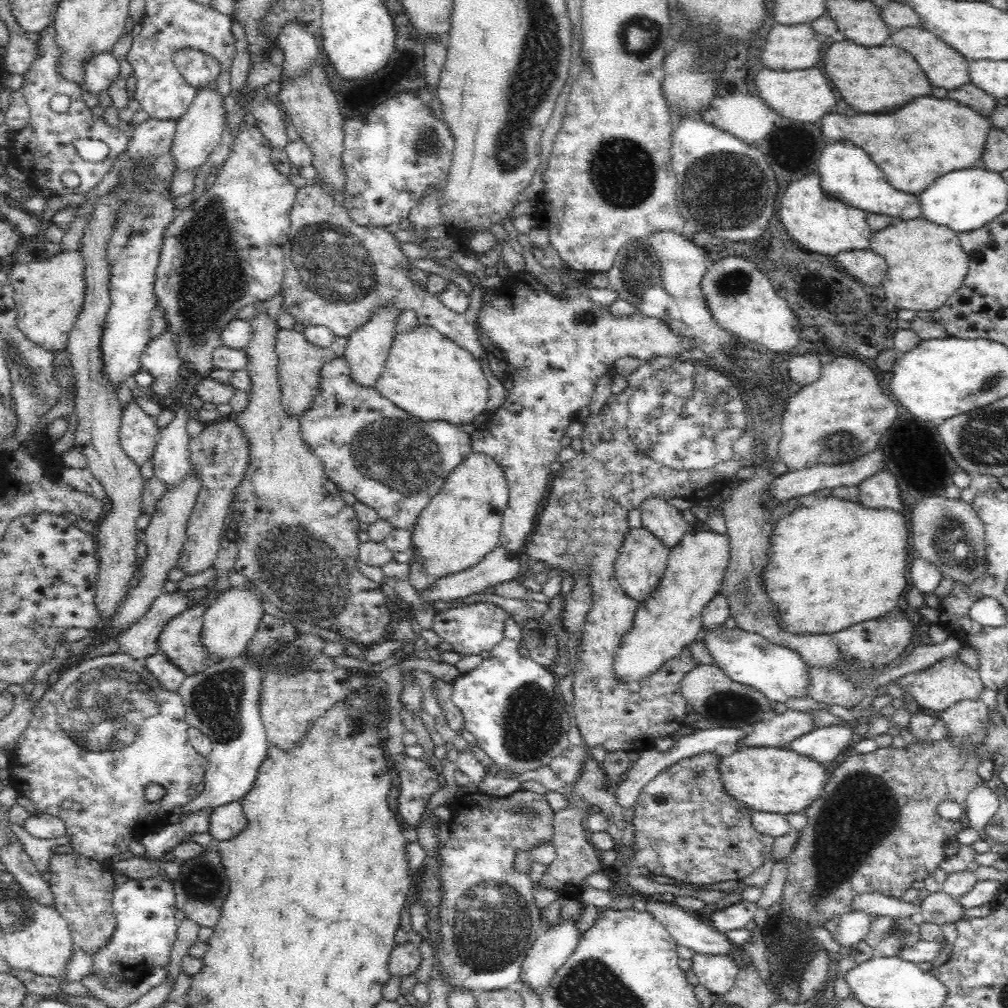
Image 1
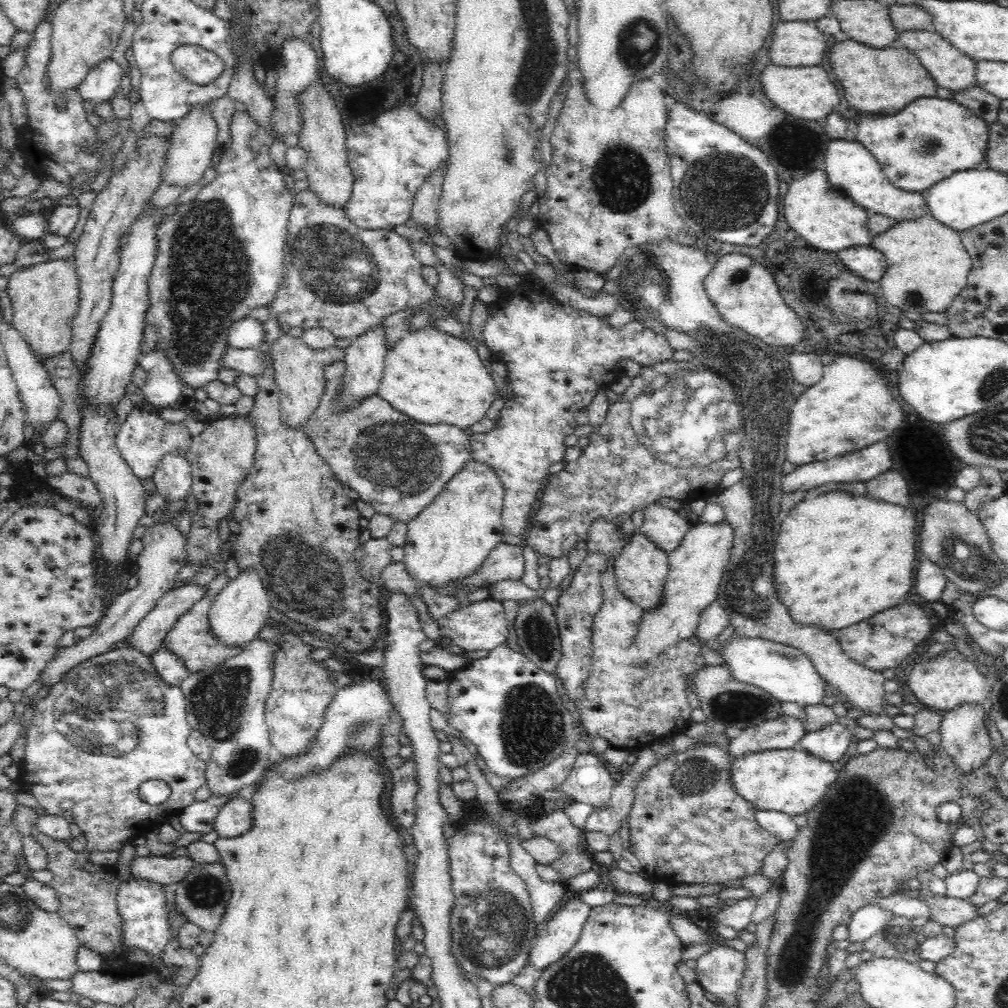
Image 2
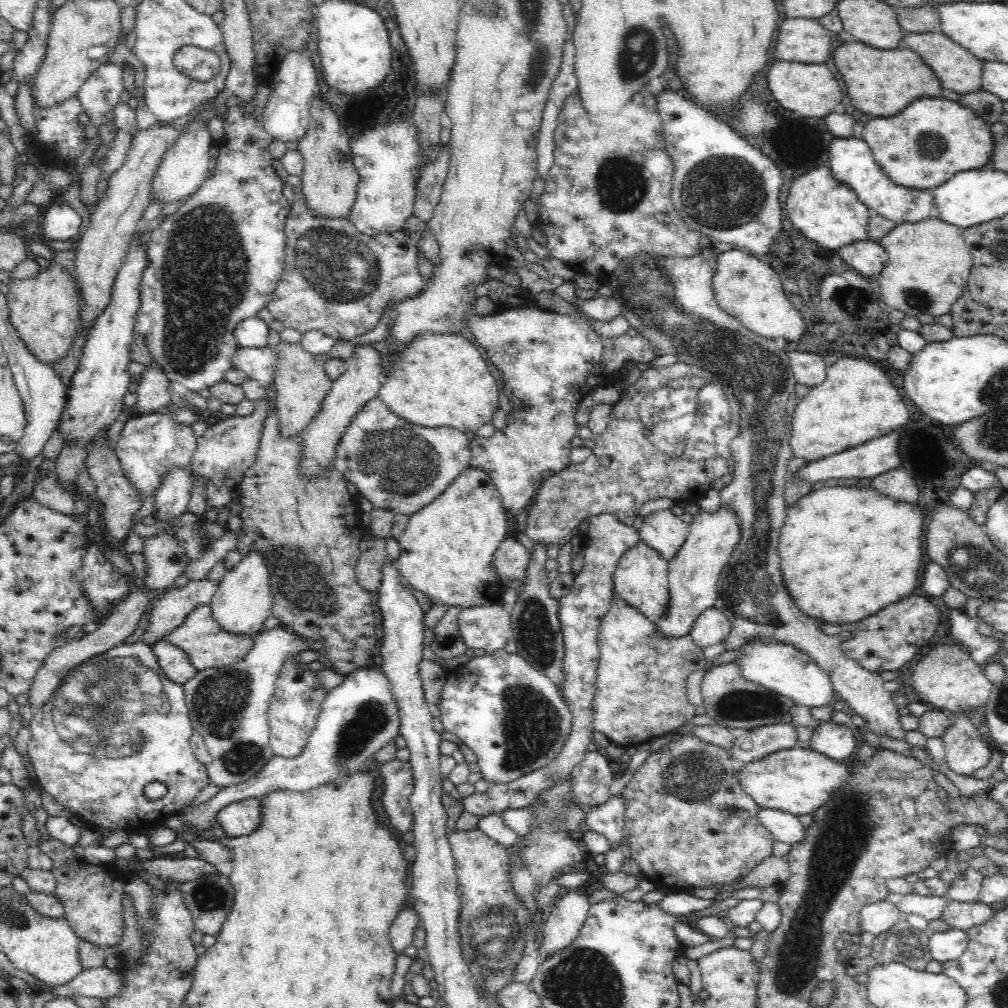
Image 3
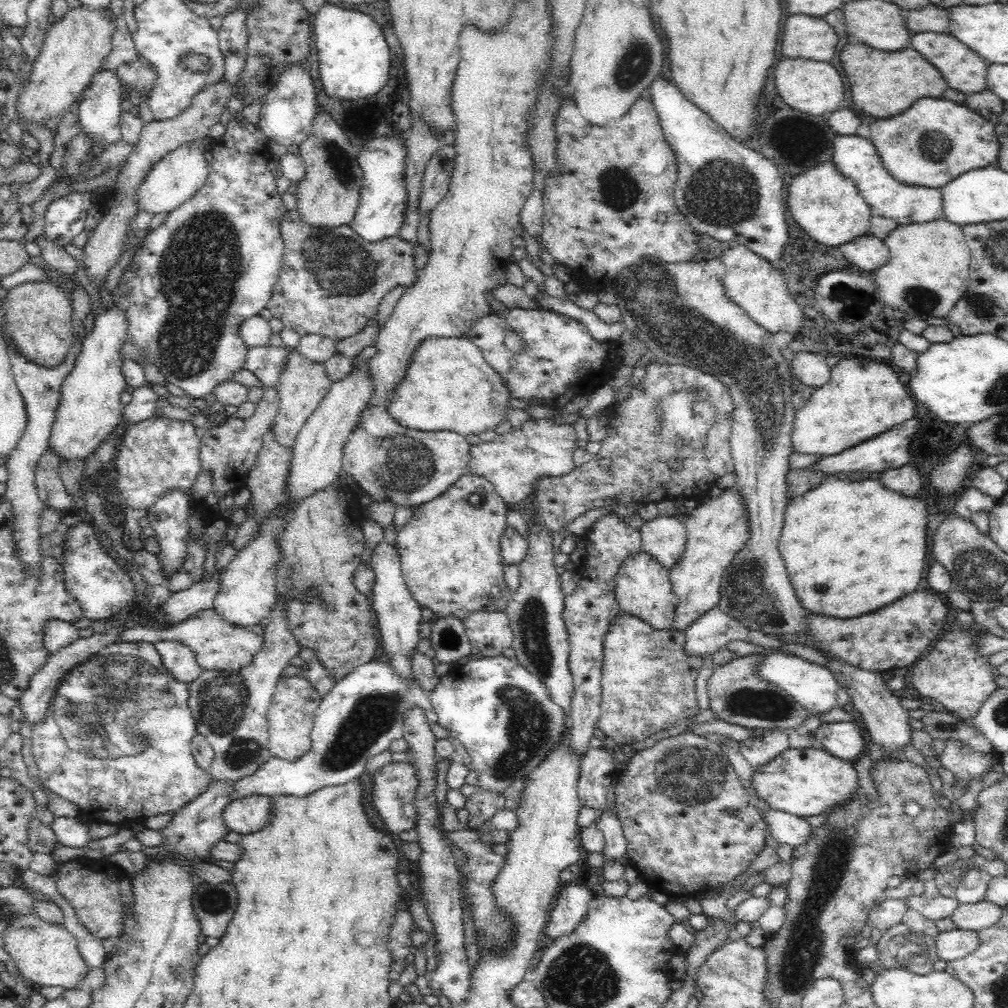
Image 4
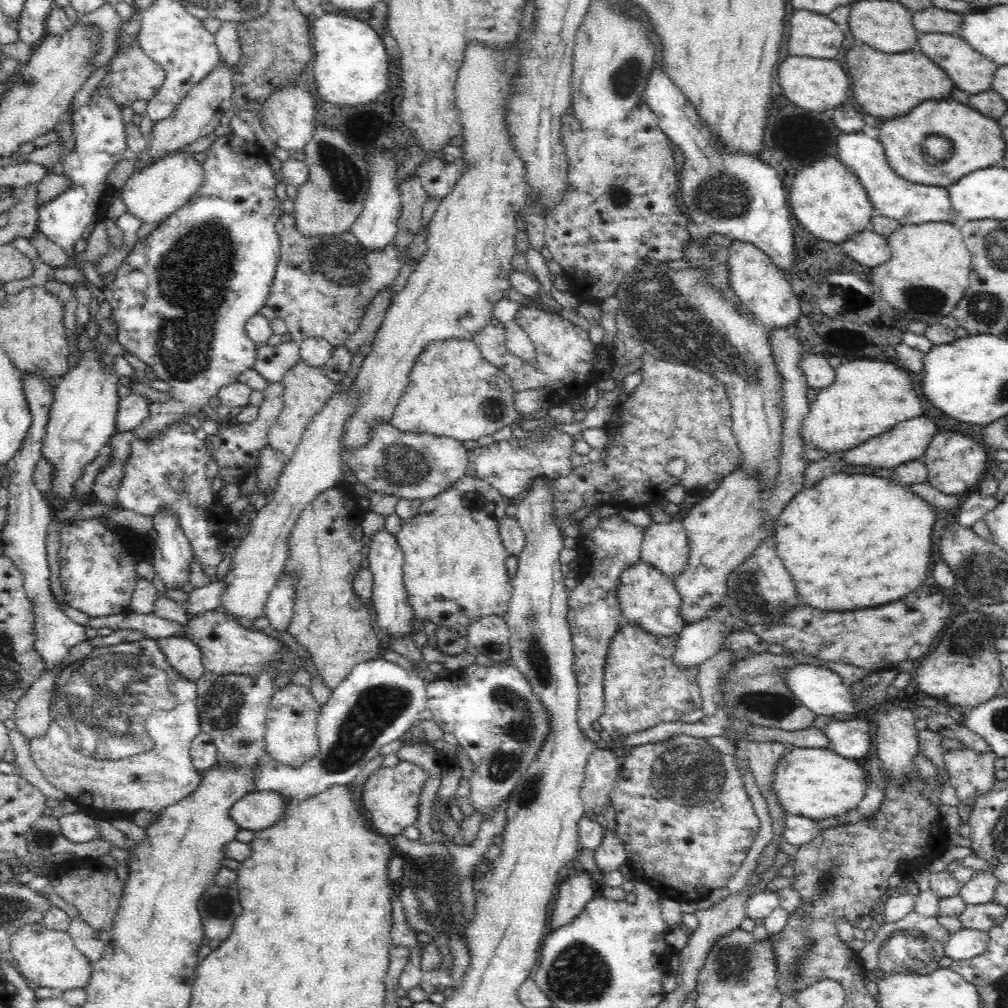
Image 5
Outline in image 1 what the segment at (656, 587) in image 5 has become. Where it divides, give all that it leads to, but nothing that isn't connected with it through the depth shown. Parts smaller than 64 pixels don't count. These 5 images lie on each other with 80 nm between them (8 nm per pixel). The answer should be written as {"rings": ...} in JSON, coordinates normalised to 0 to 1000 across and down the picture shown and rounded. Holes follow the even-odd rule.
{"rings":[[[639,523],[627,524],[623,528],[610,558],[609,571],[621,590],[629,594],[633,599],[646,592],[660,568],[665,545],[656,536],[653,536],[652,532],[640,526]]]}

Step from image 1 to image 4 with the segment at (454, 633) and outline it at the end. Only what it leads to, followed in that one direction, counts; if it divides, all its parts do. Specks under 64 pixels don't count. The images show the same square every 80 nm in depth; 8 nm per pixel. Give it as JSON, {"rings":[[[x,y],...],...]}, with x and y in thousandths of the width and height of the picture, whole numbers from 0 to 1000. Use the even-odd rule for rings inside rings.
{"rings":[[[469,607],[459,620],[467,641],[479,652],[490,653],[507,643],[509,629],[501,607]]]}

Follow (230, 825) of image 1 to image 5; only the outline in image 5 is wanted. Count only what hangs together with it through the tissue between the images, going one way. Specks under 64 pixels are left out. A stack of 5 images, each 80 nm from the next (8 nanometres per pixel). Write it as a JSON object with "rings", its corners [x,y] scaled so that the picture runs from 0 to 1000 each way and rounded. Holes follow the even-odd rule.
{"rings":[[[253,784],[235,794],[229,802],[234,817],[246,823],[261,824],[284,808],[284,790],[271,784]]]}

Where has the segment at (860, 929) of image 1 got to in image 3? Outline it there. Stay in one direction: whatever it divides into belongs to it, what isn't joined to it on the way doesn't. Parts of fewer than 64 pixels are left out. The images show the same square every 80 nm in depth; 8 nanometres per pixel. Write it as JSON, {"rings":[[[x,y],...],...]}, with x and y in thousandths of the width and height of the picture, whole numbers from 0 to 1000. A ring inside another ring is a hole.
{"rings":[[[880,893],[872,894],[855,901],[853,907],[852,921],[856,925],[863,925],[871,930],[873,927],[882,924],[897,909],[889,898]]]}

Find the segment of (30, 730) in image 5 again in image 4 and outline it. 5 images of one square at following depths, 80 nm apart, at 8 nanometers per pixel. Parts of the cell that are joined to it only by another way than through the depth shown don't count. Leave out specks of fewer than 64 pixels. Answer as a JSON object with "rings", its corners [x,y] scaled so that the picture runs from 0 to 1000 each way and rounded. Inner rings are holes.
{"rings":[[[108,623],[104,629],[93,628],[87,633],[79,633],[75,637],[69,638],[59,646],[55,646],[54,649],[49,650],[46,656],[46,661],[42,661],[37,669],[29,677],[28,683],[22,688],[22,690],[18,693],[19,701],[22,707],[22,716],[26,717],[31,722],[34,719],[40,718],[46,712],[49,705],[50,696],[53,695],[54,687],[58,683],[62,673],[76,659],[82,658],[87,655],[91,649],[101,645],[103,641],[107,639],[115,638],[115,634],[122,623]]]}

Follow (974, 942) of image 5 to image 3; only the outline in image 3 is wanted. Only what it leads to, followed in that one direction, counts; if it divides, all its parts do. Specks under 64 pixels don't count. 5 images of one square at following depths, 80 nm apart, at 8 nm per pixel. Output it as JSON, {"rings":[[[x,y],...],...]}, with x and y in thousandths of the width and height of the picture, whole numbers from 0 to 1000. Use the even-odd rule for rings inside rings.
{"rings":[[[943,921],[939,925],[924,925],[918,942],[922,943],[926,952],[938,954],[950,950],[962,938],[960,925]]]}

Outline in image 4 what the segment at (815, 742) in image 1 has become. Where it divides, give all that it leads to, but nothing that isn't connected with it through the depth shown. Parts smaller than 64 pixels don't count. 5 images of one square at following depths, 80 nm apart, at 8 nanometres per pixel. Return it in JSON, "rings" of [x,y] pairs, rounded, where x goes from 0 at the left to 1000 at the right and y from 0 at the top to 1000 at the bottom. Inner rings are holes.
{"rings":[[[846,715],[815,716],[809,730],[815,743],[825,750],[847,756],[857,746],[857,731]]]}

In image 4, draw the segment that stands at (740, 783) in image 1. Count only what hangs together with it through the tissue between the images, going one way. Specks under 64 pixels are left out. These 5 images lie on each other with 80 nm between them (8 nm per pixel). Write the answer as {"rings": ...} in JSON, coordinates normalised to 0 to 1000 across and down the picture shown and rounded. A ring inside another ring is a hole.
{"rings":[[[787,742],[776,745],[770,752],[748,762],[748,782],[766,804],[783,806],[802,812],[812,810],[839,796],[851,784],[851,767],[845,755],[825,750],[817,743]]]}

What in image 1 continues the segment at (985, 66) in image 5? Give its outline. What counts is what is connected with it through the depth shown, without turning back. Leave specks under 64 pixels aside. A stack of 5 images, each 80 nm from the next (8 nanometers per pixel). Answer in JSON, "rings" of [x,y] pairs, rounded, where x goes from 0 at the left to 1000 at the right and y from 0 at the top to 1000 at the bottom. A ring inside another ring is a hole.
{"rings":[[[895,27],[890,31],[885,30],[882,44],[903,52],[903,55],[907,56],[909,62],[913,63],[913,67],[919,71],[919,75],[923,77],[926,86],[931,85],[931,87],[938,87],[943,90],[963,82],[959,59],[917,28]]]}

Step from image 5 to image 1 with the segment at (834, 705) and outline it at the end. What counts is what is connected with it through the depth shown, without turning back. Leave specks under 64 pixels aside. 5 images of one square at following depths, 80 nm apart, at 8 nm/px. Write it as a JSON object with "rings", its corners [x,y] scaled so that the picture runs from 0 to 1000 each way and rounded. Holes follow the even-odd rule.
{"rings":[[[719,620],[700,628],[696,625],[696,635],[700,637],[704,649],[710,655],[710,662],[716,664],[728,677],[748,682],[756,686],[767,697],[781,696],[784,692],[803,691],[804,661],[789,645],[766,639],[755,629],[741,628],[730,624],[720,624]]]}

